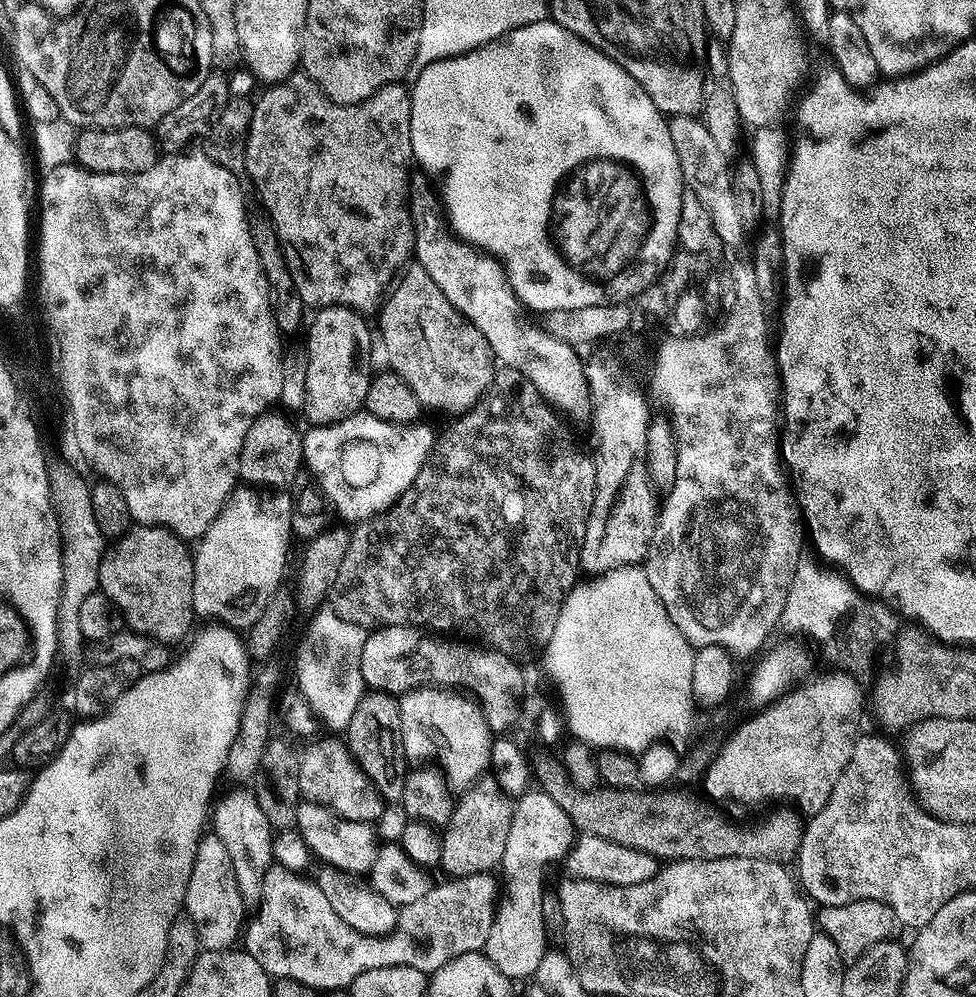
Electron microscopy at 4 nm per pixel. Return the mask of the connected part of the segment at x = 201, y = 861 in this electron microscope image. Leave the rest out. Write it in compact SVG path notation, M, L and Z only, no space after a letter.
M214 834L200 837L194 854L194 870L190 870L190 882L186 882L183 911L194 922L194 930L198 930L201 949L222 952L231 949L235 945L232 943L241 939L246 924L246 905L234 878L234 862L230 862L230 853Z

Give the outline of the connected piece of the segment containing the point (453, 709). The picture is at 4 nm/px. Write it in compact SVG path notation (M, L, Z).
M429 686L403 693L399 702L402 746L409 761L435 762L453 790L467 788L489 771L494 733L484 717L484 709L471 695L443 686Z

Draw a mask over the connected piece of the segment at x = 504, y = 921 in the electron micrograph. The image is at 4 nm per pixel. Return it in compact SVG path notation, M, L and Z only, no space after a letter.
M529 790L513 807L505 853L500 859L500 902L482 950L500 973L511 980L529 979L548 949L542 920L542 896L546 889L546 863L563 861L578 839L578 832L562 806L545 792Z

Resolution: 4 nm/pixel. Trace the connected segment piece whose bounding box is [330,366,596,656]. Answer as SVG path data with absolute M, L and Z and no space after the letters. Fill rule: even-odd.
M503 366L497 367L495 374L492 376L492 385L488 387L486 395L480 399L479 404L477 404L475 408L471 408L468 412L457 415L455 419L459 424L464 424L464 488L452 488L450 480L448 480L448 484L444 484L444 474L442 474L442 476L440 476L440 474L426 474L426 472L428 472L428 463L424 464L422 470L418 470L418 478L410 487L408 487L406 494L402 494L396 499L395 504L393 504L388 511L382 512L379 516L367 521L362 534L352 536L352 545L346 550L346 558L342 558L342 567L338 569L338 578L334 578L334 586L330 593L330 606L343 620L350 622L351 624L356 624L359 628L365 630L375 630L382 627L389 628L390 626L406 626L407 624L411 624L414 628L431 630L436 634L455 634L457 637L463 638L465 641L479 642L483 647L493 648L499 652L501 650L506 650L507 656L512 652L514 652L514 654L530 654L532 656L532 650L538 650L540 653L543 653L544 648L548 645L550 638L554 634L554 626L558 622L558 614L562 610L564 600L568 596L568 593L571 592L578 583L576 572L579 573L581 571L580 543L583 542L584 535L586 534L586 522L588 521L589 514L592 513L592 503L594 502L594 494L596 493L596 465L589 455L588 457L583 456L583 454L580 453L570 441L559 440L559 438L556 437L560 432L561 417L553 411L548 401L542 398L542 394L538 394L534 382L530 382L530 378L526 378L526 374L518 374L518 370L514 370L513 368L506 368ZM370 534L378 534L378 538L382 538L382 540L370 540ZM368 558L378 560L378 566L376 566L376 570L374 570L374 566L366 568L366 570L372 570L372 572L362 572L364 568L360 568L360 564L362 564L362 560L368 560Z

